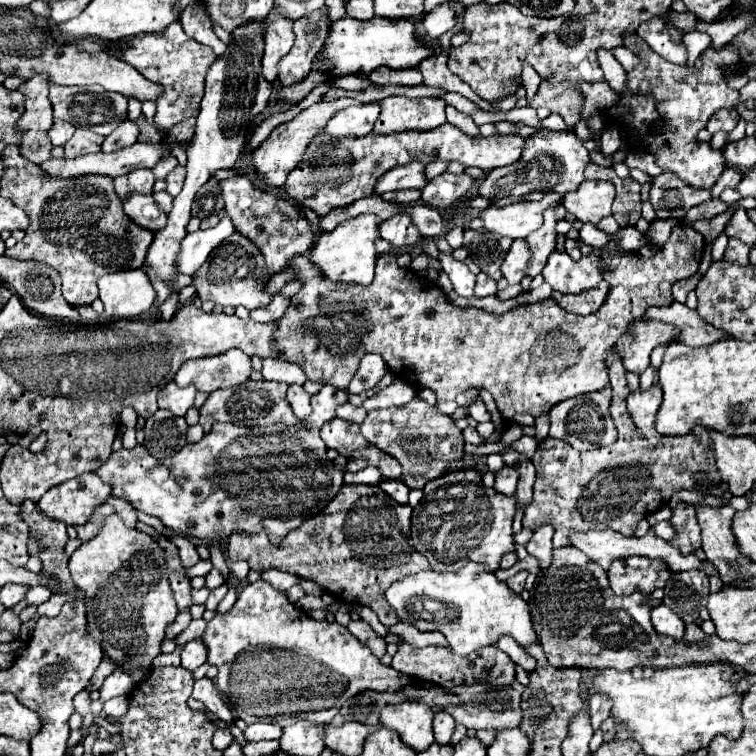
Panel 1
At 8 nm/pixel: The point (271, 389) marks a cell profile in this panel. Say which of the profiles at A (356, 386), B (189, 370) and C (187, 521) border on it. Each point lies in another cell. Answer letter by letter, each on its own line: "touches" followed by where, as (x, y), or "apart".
A: apart
B: touches (229, 387)
C: touches (252, 425)

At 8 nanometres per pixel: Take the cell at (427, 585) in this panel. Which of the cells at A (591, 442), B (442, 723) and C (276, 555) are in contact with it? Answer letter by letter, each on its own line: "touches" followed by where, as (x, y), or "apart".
A: apart
B: apart
C: touches (395, 583)

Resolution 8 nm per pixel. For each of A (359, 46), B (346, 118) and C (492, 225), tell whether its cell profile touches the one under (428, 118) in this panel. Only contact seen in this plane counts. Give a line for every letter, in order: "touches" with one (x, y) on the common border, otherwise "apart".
A: apart
B: touches (377, 117)
C: apart

